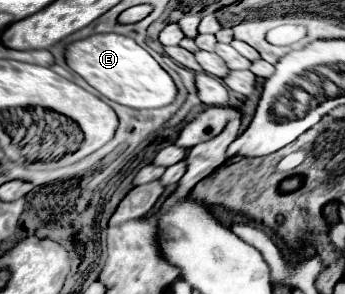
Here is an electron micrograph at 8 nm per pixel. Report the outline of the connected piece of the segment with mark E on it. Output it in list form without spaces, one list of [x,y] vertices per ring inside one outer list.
[[[97,33],[69,43],[65,49],[65,61],[101,95],[133,109],[165,107],[173,103],[177,95],[177,87],[169,73],[141,45],[119,33]]]

